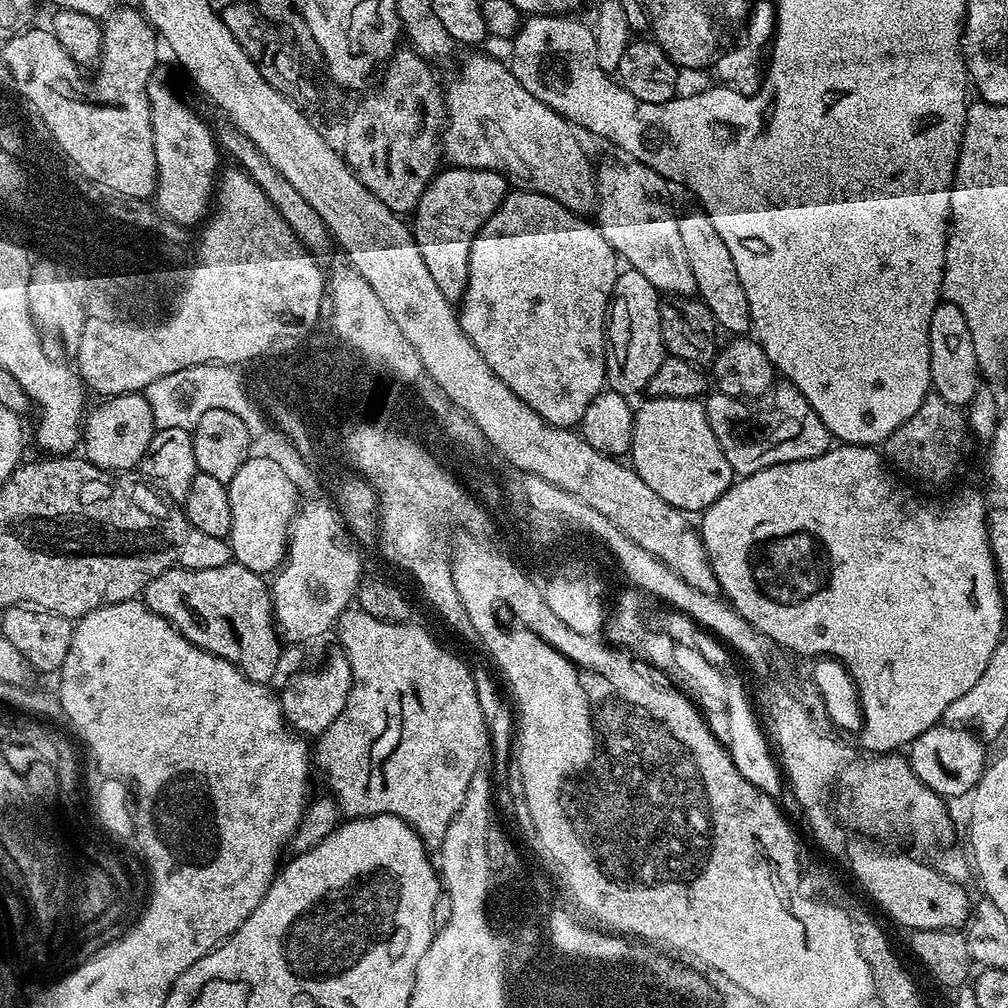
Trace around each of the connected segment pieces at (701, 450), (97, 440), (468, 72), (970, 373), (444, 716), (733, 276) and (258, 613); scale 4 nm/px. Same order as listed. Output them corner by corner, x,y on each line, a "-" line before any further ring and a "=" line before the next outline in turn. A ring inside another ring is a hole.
657,396
645,401
632,418
630,467
662,502
685,514
703,513
734,483
732,467
726,462
724,448
718,446
718,438
714,438
703,403
=
138,392
122,394
121,396
109,396
99,401
96,409
87,413
82,424
82,452
86,459
94,466
105,468
108,472
127,473
139,465
140,460
146,454
146,446
150,446
150,438
156,433
154,414
150,410
150,402
=
468,56
468,57
466,57
466,58
465,58
465,60
464,60
464,65
462,65
462,66
461,66
461,68
460,68
460,73
458,73
458,74
457,74
457,76
456,76
456,77
454,77
454,78
453,78
453,80
452,80
452,81
450,81
450,82
449,82
449,84
448,84
448,86
447,86
447,84
446,84
446,91
445,91
445,92
444,92
444,93
443,93
443,96
442,96
442,104
443,104
443,107
444,107
444,108
445,108
445,109
446,109
446,116
447,116
447,119
448,119
448,121
447,121
447,123
445,123
445,124
444,124
444,125
443,125
443,128
442,128
442,156
443,156
443,159
444,159
444,160
445,160
445,161
447,161
447,163
448,163
448,164
449,164
449,165
452,165
452,166
455,166
455,167
458,167
458,168
481,168
481,169
482,169
482,170
490,170
490,171
491,171
491,172
500,172
500,173
501,173
501,174
502,174
502,175
503,175
503,176
504,176
504,178
505,178
505,180
507,180
507,181
508,181
508,183
509,183
509,185
511,185
511,187
512,187
512,188
513,188
513,189
516,189
516,190
519,190
519,191
522,191
522,192
537,192
537,193
538,193
538,194
542,194
542,195
543,195
543,196
552,196
552,197
554,197
554,199
555,199
555,200
556,200
556,201
558,201
558,202
559,202
559,204
560,204
560,205
561,205
561,206
563,206
563,207
564,207
564,208
569,208
569,209
570,209
570,210
571,210
571,212
575,212
575,213
577,213
577,214
588,214
588,213
591,213
591,212
592,212
592,211
593,211
593,208
594,208
594,201
595,201
595,200
596,200
596,172
595,172
595,171
594,171
594,164
593,164
593,168
592,168
592,164
591,164
591,162
590,162
590,161
588,161
588,156
587,156
587,154
586,154
586,153
584,153
584,148
583,148
583,146
582,146
582,145
580,145
580,140
579,140
579,138
578,138
578,137
576,137
576,135
578,135
578,132
577,132
577,129
576,129
576,128
575,128
575,127
573,127
573,125
571,125
571,124
569,124
569,123
568,123
568,121
567,121
567,120
565,120
565,119
564,119
564,117
563,117
563,116
560,116
560,115
558,115
558,113
557,113
557,112
555,112
555,111
554,111
554,110
550,110
550,106
546,106
546,102
538,102
538,101
537,101
537,100
532,100
532,101
531,101
531,103
529,103
529,105
530,105
530,106
529,106
529,108
527,108
527,106
526,106
526,105
524,105
524,104
520,104
520,99
524,99
524,100
525,100
525,101
526,101
526,102
528,102
528,101
531,101
531,100
532,100
532,95
531,95
531,94
530,94
530,90
526,90
526,86
522,86
522,82
518,82
518,78
514,78
514,74
513,74
513,73
512,73
512,69
511,69
511,67
509,67
509,65
508,65
508,64
507,64
507,63
505,63
505,61
504,61
504,64
503,64
503,62
502,62
502,61
500,61
500,60
495,60
495,58
494,58
494,57
492,57
492,56
-
552,160
556,160
556,164
557,164
557,166
558,166
558,167
560,167
560,168
565,168
565,170
566,170
566,171
568,171
568,172
572,172
572,171
574,171
574,170
575,170
575,168
576,168
576,180
577,180
577,182
578,182
578,183
580,183
580,185
578,185
578,186
577,186
577,188
575,188
575,186
574,186
574,185
572,185
572,184
555,184
555,182
554,182
554,181
552,181
552,180
548,180
548,181
544,181
544,180
540,180
540,181
538,181
538,182
537,182
537,184
535,184
535,182
534,182
534,181
532,181
532,180
536,180
536,179
538,179
538,178
539,178
539,176
540,176
540,172
548,172
548,171
550,171
550,170
551,170
551,168
552,168
=
947,302
937,304
934,314
930,314
930,378
935,395
957,406
971,404
982,388
982,373
978,366
978,354
974,354
970,326
966,326
962,310
=
350,606
336,621
334,636
340,639
339,647
350,662
352,671
352,685
350,686
350,698
346,698
346,706
342,706
342,714
330,722
330,726
318,737
314,744
314,764
328,775
327,791
335,797
341,813
345,817
377,816
378,814
390,814
406,821
410,827
420,835
421,840
428,846
439,846
450,822
454,822
454,814
462,806
466,798
466,786
470,786
470,778
474,778
476,772
481,771
483,762
490,752
488,728
486,718
483,717
481,703
475,690
475,678
473,669
468,669
454,653
448,648
443,648
426,629
413,622
397,622
394,620
379,620
364,608
=
702,211
688,212
678,219
678,234
682,238
682,250
686,254
686,262
690,262
690,270
696,283
695,295
709,308
715,323
725,328
728,334
744,334
751,329
750,302
746,302
746,290
742,290
742,281
738,279
738,269
734,266
734,257
726,247
726,242
718,235
718,229
710,223
710,218
=
235,562
214,570
173,566
144,587
142,599
188,640
226,658
254,682
271,685
279,674
282,636
272,607
271,587
261,573

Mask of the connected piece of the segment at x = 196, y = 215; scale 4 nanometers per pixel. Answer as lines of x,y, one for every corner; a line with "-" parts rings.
157,66
148,80
148,101
152,111
152,141
156,159
155,211
163,219
185,226
199,225
209,215
214,185
221,167
217,133
168,85
163,67

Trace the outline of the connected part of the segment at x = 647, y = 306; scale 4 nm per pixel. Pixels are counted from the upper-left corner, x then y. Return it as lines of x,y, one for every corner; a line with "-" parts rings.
625,267
617,275
606,325
608,353
604,379
611,391
635,398
647,389
650,378
662,366
666,353
660,325
661,303
661,293
638,270

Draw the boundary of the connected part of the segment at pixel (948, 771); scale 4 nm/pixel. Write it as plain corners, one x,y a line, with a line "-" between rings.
941,722
912,741
906,759
917,778
938,795
945,798
967,797
984,773
984,747
985,741
975,731

